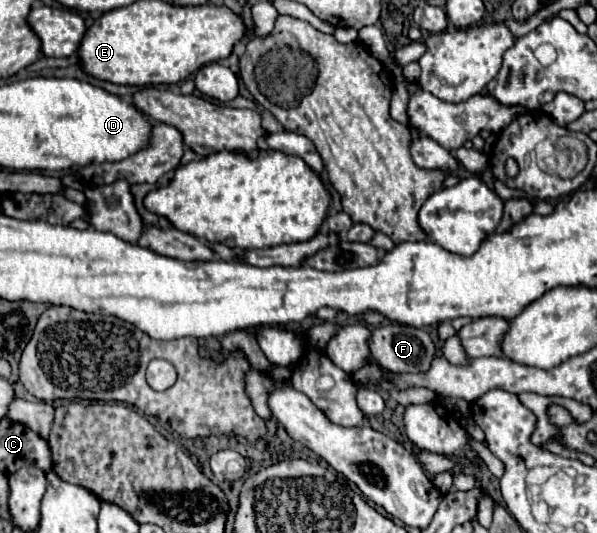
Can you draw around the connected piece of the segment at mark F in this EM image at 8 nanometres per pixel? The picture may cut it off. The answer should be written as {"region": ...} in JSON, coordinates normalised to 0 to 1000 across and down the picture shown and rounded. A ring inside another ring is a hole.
{"region":[[[650,608],[623,619],[623,672],[653,698],[714,698],[730,668],[717,623],[677,608]]]}

